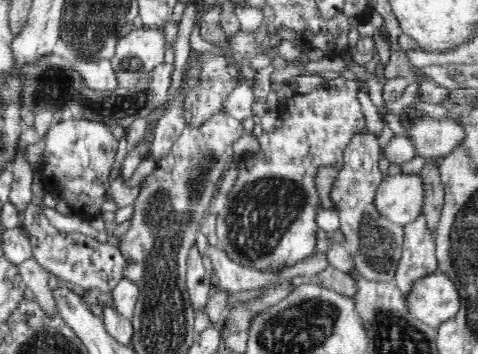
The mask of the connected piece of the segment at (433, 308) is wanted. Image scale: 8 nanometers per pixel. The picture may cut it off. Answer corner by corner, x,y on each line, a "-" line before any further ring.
437,270
434,274
428,274
420,280
416,280
410,288
410,294
405,298
410,315
424,322
430,328
438,329
442,322
448,322
454,318
460,310
460,294
450,278

